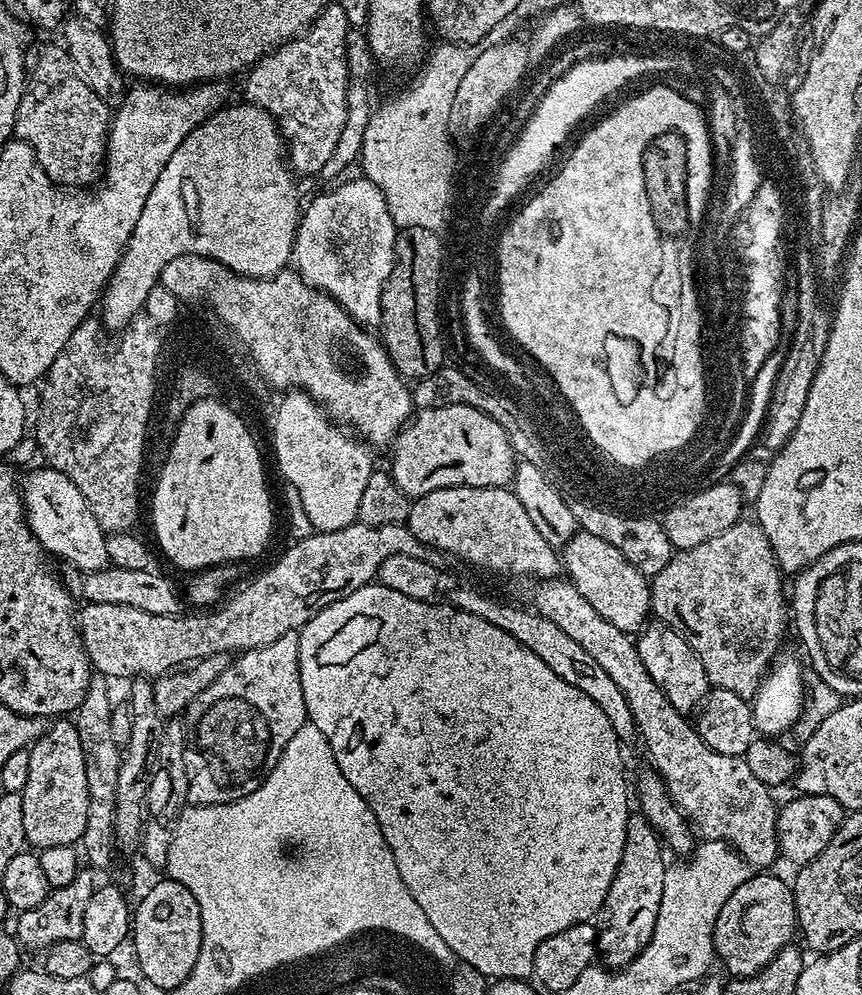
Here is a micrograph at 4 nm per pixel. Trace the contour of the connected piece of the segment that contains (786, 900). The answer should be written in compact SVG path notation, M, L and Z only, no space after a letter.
M753 874L730 898L714 922L715 959L724 963L729 977L758 975L778 953L793 943L798 932L791 883L772 874Z

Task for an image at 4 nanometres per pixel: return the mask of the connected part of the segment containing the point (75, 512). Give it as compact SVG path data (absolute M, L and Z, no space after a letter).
M47 466L34 469L25 480L23 477L22 499L32 536L38 538L45 553L61 556L67 565L84 572L109 567L108 536L98 518L94 518L86 498L82 498L82 490L78 490L66 474Z

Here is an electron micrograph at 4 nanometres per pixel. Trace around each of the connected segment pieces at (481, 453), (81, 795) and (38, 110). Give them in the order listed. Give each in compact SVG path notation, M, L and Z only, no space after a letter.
M461 404L419 409L396 435L390 451L394 482L409 498L443 488L502 488L511 485L518 463L503 426Z
M53 719L30 748L29 773L22 793L22 826L26 830L27 843L33 849L39 850L50 846L75 845L83 841L87 805L86 762L82 754L82 741L78 738L78 730L71 719Z
M59 43L48 44L36 56L36 61L31 61L30 71L26 76L26 87L22 98L18 102L18 110L16 111L16 130L15 139L26 142L34 150L36 160L42 166L42 170L46 173L55 184L61 185L69 190L84 190L89 186L95 185L97 181L103 177L106 167L106 153L108 150L108 126L110 123L110 107L109 101L98 98L98 94L94 94L94 90L90 90L90 86L86 86L86 82L82 82L82 78L78 78L78 70L74 70L74 62L70 62L70 54Z

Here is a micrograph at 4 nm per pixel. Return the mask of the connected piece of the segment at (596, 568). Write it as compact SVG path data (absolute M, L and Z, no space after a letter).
M578 530L562 549L562 568L572 585L606 618L606 622L618 626L618 630L629 634L639 633L649 623L652 610L652 585L649 577L643 576L625 556L610 542L594 534Z

